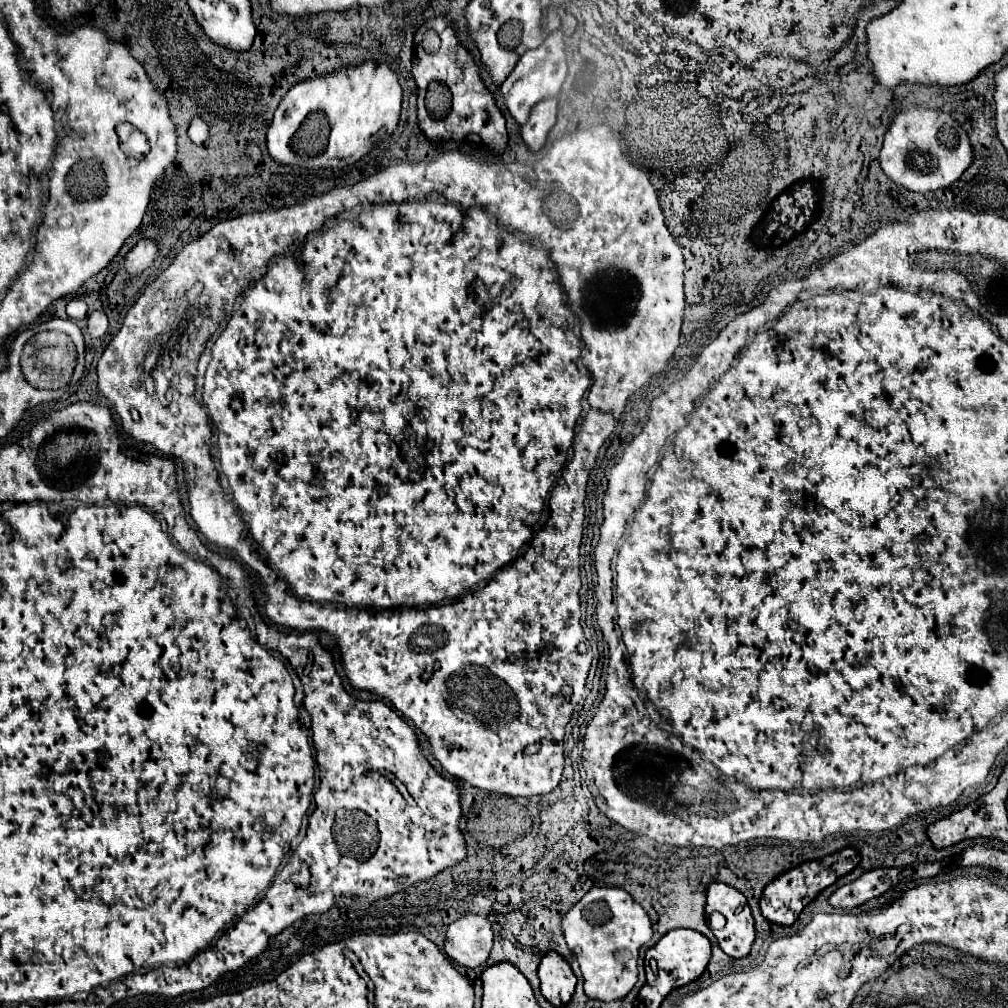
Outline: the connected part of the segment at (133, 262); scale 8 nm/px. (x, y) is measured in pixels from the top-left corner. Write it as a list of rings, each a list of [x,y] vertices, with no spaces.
[[[151,239],[139,241],[139,243],[127,253],[127,257],[125,257],[125,271],[127,271],[129,275],[139,275],[139,273],[143,273],[143,271],[153,263],[155,255],[157,255],[157,245],[155,245],[155,241],[151,241]]]

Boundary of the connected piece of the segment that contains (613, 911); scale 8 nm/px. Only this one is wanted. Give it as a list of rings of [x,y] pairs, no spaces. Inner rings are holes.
[[[593,887],[561,919],[565,941],[585,979],[585,995],[599,1001],[623,999],[637,983],[639,947],[653,935],[649,915],[617,887]]]

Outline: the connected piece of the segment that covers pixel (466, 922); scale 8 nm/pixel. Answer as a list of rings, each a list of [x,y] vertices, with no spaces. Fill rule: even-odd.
[[[465,915],[449,925],[445,953],[461,967],[475,969],[487,963],[493,947],[491,923],[479,915]]]

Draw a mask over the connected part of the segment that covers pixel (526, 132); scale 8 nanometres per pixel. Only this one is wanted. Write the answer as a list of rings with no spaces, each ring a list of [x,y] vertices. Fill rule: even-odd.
[[[547,99],[537,103],[537,109],[531,111],[529,121],[525,127],[521,127],[521,137],[529,151],[539,151],[545,141],[549,129],[555,125],[555,115],[557,115],[557,99]]]

